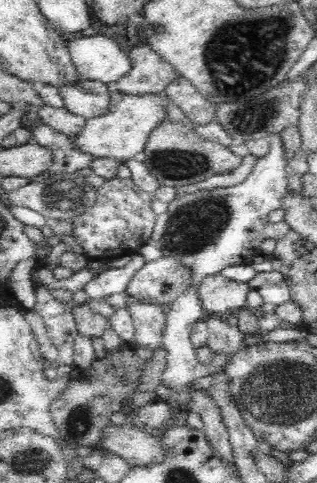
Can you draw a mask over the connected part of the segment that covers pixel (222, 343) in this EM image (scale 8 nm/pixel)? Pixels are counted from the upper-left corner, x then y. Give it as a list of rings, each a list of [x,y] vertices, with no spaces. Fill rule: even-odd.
[[[207,315],[204,320],[207,322],[210,336],[207,346],[210,347],[214,353],[226,353],[228,359],[242,347],[246,347],[252,343],[248,338],[240,338],[243,332],[238,326],[231,326],[224,322],[221,316]]]

